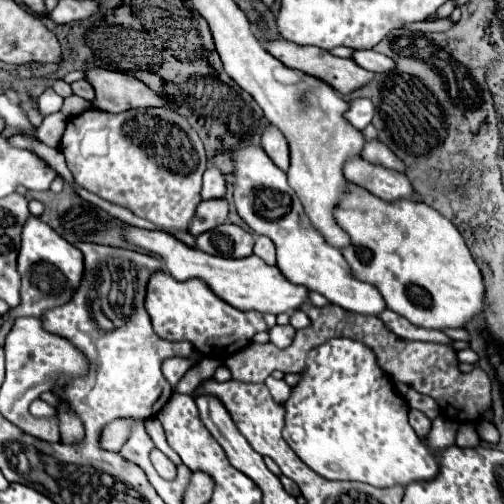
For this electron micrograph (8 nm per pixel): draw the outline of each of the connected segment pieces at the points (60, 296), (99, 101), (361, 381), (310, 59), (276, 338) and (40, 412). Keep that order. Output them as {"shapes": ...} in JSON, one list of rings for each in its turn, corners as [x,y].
{"shapes":[[[[30,215],[22,231],[18,271],[22,275],[22,305],[14,311],[14,315],[40,317],[44,309],[54,309],[72,299],[82,279],[84,261],[82,253],[74,245],[62,239],[52,227],[46,227],[46,223],[42,223],[40,217]]],[[[102,67],[86,69],[86,81],[96,91],[94,107],[108,113],[122,113],[140,107],[170,107],[170,103],[146,87],[142,81],[120,71],[106,71]]],[[[330,339],[308,353],[306,371],[300,377],[302,381],[284,403],[284,441],[310,469],[326,479],[360,481],[372,487],[434,479],[436,449],[454,445],[458,425],[436,417],[428,441],[422,441],[408,423],[408,403],[394,391],[368,347],[352,339]]],[[[274,39],[274,41],[264,41],[264,49],[270,55],[274,55],[276,59],[280,59],[286,67],[298,69],[298,71],[302,71],[306,75],[314,75],[316,79],[324,79],[324,83],[330,83],[330,87],[334,87],[334,91],[338,91],[340,95],[346,95],[346,93],[350,93],[350,91],[366,85],[374,77],[374,73],[364,71],[352,59],[334,57],[328,51],[318,49],[318,47],[300,47],[300,45],[294,45],[290,41],[286,41],[286,39]]],[[[276,325],[276,327],[272,327],[270,329],[270,341],[276,345],[276,347],[280,347],[280,349],[286,349],[290,343],[292,343],[292,339],[294,339],[294,327],[292,325]]],[[[36,399],[36,401],[30,405],[30,413],[32,413],[34,417],[52,417],[56,411],[54,411],[48,403],[44,403],[42,399]]]]}

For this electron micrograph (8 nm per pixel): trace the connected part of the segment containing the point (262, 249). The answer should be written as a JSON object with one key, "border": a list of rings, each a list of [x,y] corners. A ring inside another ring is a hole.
{"border":[[[256,235],[256,245],[254,245],[254,255],[258,255],[264,263],[276,265],[276,249],[274,243],[270,243],[268,237]]]}

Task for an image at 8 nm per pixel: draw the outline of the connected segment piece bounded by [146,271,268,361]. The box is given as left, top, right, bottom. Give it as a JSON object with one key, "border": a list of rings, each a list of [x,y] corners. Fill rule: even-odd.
{"border":[[[166,271],[152,275],[146,293],[146,311],[158,337],[166,341],[190,341],[200,355],[220,361],[226,361],[230,355],[248,347],[256,333],[268,331],[262,313],[238,311],[226,301],[218,299],[200,279],[180,283]]]}

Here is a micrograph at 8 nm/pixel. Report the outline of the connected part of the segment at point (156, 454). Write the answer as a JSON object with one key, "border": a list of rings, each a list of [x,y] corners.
{"border":[[[154,449],[150,453],[150,459],[152,459],[152,465],[156,467],[156,471],[160,473],[160,477],[166,477],[166,479],[176,477],[176,465],[160,449]]]}

